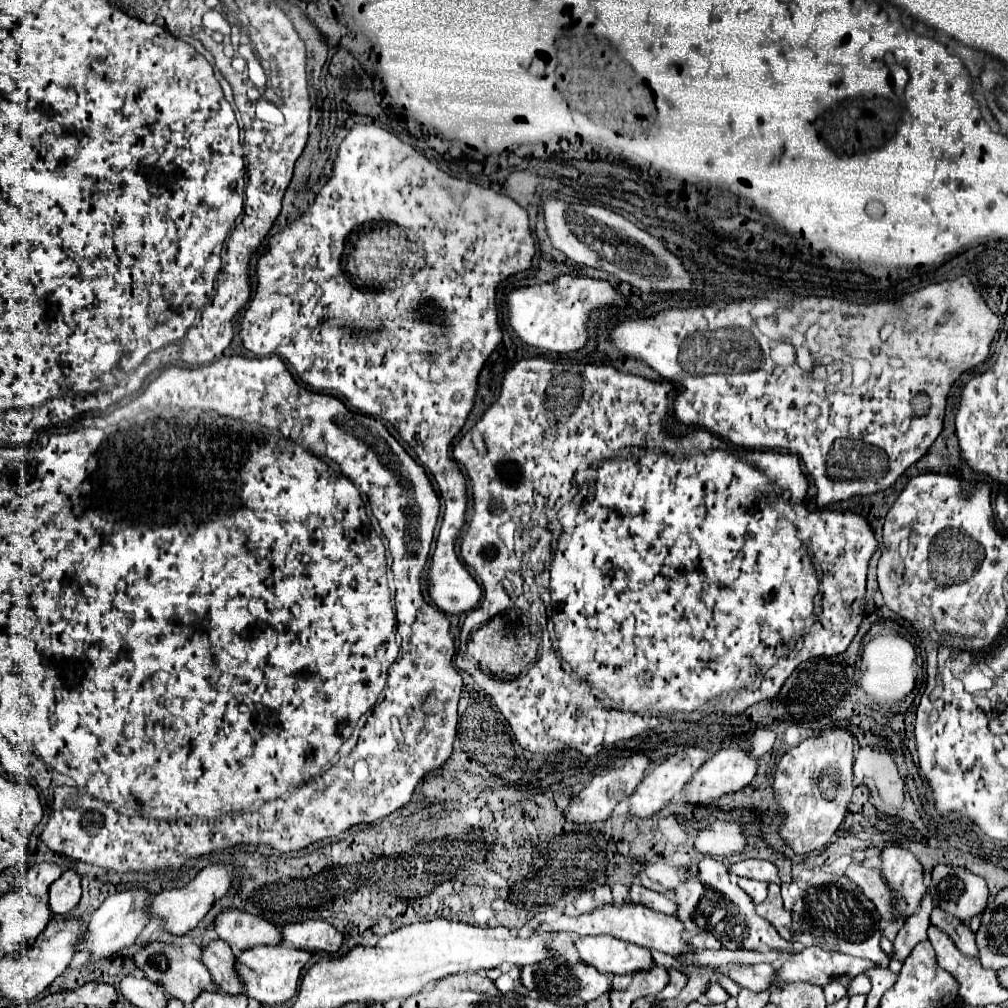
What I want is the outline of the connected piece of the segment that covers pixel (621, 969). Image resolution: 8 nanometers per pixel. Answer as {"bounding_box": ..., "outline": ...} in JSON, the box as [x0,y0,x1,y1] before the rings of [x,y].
{"bounding_box":[575,935,655,975],"outline":[[[611,935],[581,937],[575,941],[575,947],[583,963],[593,965],[601,973],[633,975],[655,967],[649,949]]]}

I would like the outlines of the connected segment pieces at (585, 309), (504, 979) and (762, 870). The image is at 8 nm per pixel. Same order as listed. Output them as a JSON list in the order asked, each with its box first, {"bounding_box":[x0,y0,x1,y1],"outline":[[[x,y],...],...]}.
[{"bounding_box":[507,275,625,353],"outline":[[[559,275],[557,279],[541,285],[517,287],[507,295],[509,325],[513,327],[517,337],[531,347],[539,347],[553,353],[569,353],[581,349],[587,341],[585,331],[587,317],[591,309],[601,305],[623,307],[625,301],[607,281],[595,281],[589,277],[571,277],[571,275]]]},{"bounding_box":[495,967,525,993],"outline":[[[513,967],[511,971],[503,973],[497,981],[495,981],[497,989],[499,991],[515,991],[515,993],[525,993],[525,987],[521,983],[521,977],[519,977],[519,967]]]},{"bounding_box":[729,859,779,883],"outline":[[[743,859],[743,861],[737,861],[729,867],[729,873],[735,873],[735,875],[741,875],[741,877],[749,877],[749,879],[759,879],[759,881],[765,881],[765,883],[779,883],[779,877],[777,877],[777,869],[773,863],[769,861],[761,861],[761,859]]]}]

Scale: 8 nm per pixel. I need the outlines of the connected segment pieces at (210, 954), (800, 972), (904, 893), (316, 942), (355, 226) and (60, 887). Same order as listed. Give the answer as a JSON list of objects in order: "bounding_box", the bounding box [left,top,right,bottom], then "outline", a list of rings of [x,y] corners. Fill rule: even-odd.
[{"bounding_box":[201,939,243,995],"outline":[[[215,939],[215,941],[209,941],[207,945],[201,945],[201,961],[209,969],[215,985],[223,993],[233,993],[233,995],[243,993],[241,981],[237,979],[237,975],[233,975],[235,955],[233,955],[229,943]]]},{"bounding_box":[773,947,873,985],"outline":[[[805,947],[799,953],[793,953],[781,967],[775,971],[773,983],[789,983],[789,981],[809,981],[815,985],[827,985],[831,977],[847,983],[873,967],[869,959],[851,957],[839,951],[825,951],[821,947]]]},{"bounding_box":[881,845,927,917],"outline":[[[897,845],[885,847],[881,859],[885,881],[889,883],[889,887],[893,887],[893,891],[901,893],[901,897],[907,899],[905,917],[913,915],[927,891],[923,883],[923,865],[913,853]]]},{"bounding_box":[281,921,343,953],"outline":[[[327,921],[287,923],[281,929],[281,937],[285,943],[305,951],[335,953],[343,943],[343,935],[337,933],[335,927],[331,927]]]},{"bounding_box":[241,125,535,615],"outline":[[[355,125],[349,131],[349,135],[341,141],[337,159],[333,163],[333,177],[319,191],[313,207],[305,215],[301,215],[297,221],[289,223],[281,233],[271,237],[269,249],[267,249],[265,255],[261,255],[259,265],[257,265],[257,291],[255,291],[255,297],[253,297],[249,309],[243,313],[243,319],[241,319],[241,339],[243,339],[243,345],[249,351],[253,351],[259,357],[279,355],[279,357],[287,359],[295,367],[297,375],[317,392],[330,393],[336,391],[343,393],[353,407],[357,407],[357,409],[361,409],[365,413],[371,413],[371,415],[381,415],[383,419],[391,421],[399,429],[401,437],[415,449],[419,461],[433,473],[433,477],[435,477],[435,481],[439,485],[441,497],[445,499],[445,515],[443,515],[443,525],[441,525],[441,531],[439,531],[439,537],[437,537],[437,547],[435,547],[435,553],[433,553],[431,569],[427,571],[427,581],[431,585],[429,595],[431,595],[433,603],[441,611],[451,613],[451,615],[459,615],[463,611],[475,609],[475,605],[481,599],[481,587],[473,579],[473,575],[467,571],[467,567],[459,561],[459,557],[455,553],[455,539],[457,539],[457,535],[461,533],[461,529],[465,525],[469,495],[467,495],[467,481],[465,481],[459,465],[449,457],[449,447],[451,447],[453,437],[461,431],[461,427],[463,427],[463,423],[465,423],[465,419],[467,419],[467,415],[469,415],[469,411],[473,407],[477,375],[479,375],[483,363],[487,361],[487,357],[491,355],[491,351],[497,347],[497,343],[503,337],[499,321],[497,321],[495,289],[509,275],[515,275],[517,271],[529,269],[533,253],[535,253],[535,241],[533,241],[533,235],[531,235],[527,211],[523,207],[519,207],[513,199],[505,197],[504,194],[495,193],[490,187],[483,188],[472,181],[443,173],[433,163],[429,163],[427,157],[417,153],[411,145],[403,143],[393,133],[389,133],[389,131],[381,129],[381,127]],[[335,237],[339,237],[343,245],[335,245]],[[421,299],[431,299],[431,301],[435,301],[437,307],[443,309],[445,323],[447,323],[445,327],[425,327],[423,329],[423,325],[417,325],[417,327],[413,325],[413,321],[417,321],[417,319],[415,319],[415,313],[411,309]],[[371,325],[381,325],[381,331],[377,331],[373,335],[367,335],[367,333],[351,335],[353,327],[369,329]]]},{"bounding_box":[49,869,81,915],"outline":[[[67,869],[49,889],[49,907],[53,915],[67,915],[81,899],[81,877]]]}]

